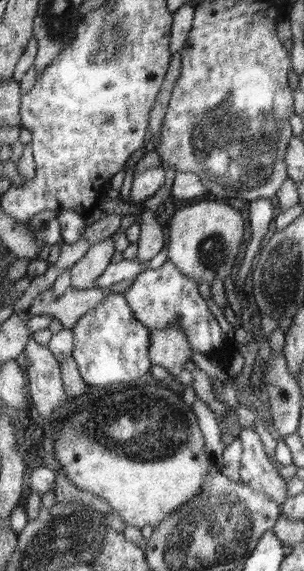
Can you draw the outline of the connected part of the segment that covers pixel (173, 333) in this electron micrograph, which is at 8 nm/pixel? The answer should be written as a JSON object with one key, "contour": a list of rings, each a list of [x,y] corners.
{"contour":[[[180,327],[150,331],[149,357],[153,364],[164,366],[171,377],[178,377],[184,362],[191,360],[188,335]]]}

